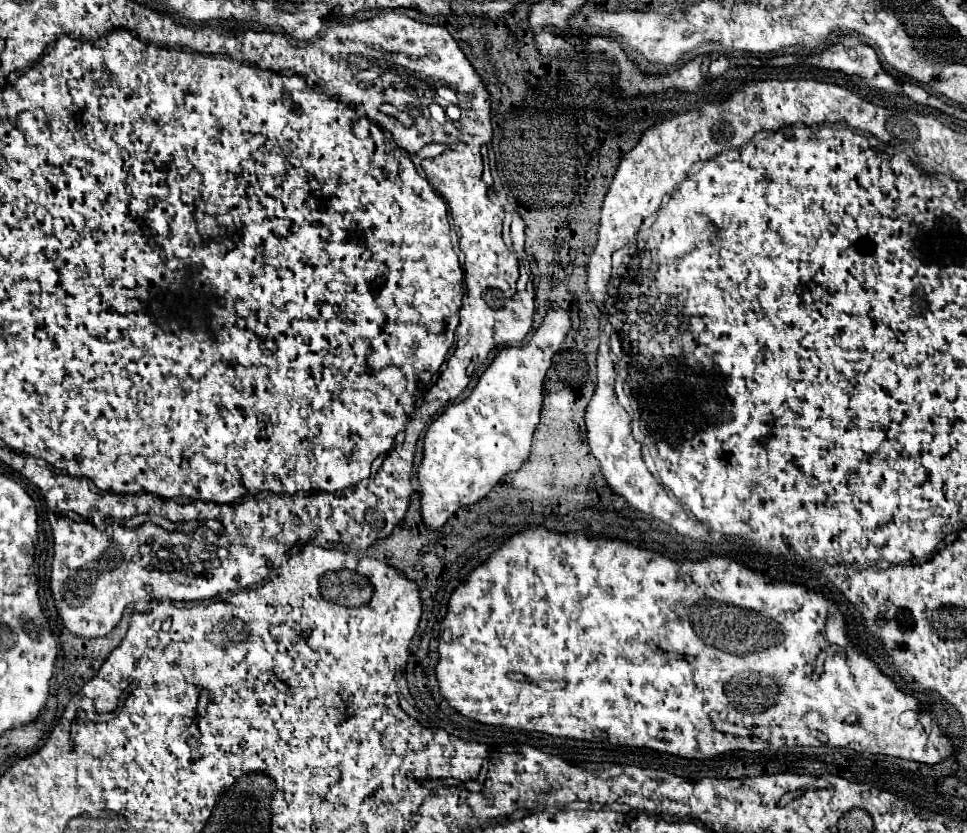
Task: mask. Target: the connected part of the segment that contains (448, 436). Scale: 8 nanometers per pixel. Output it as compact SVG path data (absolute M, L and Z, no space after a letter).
M557 304L549 306L547 316L531 340L521 346L503 348L483 372L471 396L449 406L427 428L423 460L417 468L421 486L421 518L427 530L437 532L451 514L485 498L507 472L517 470L527 460L531 436L539 424L543 378L569 328L569 310Z

